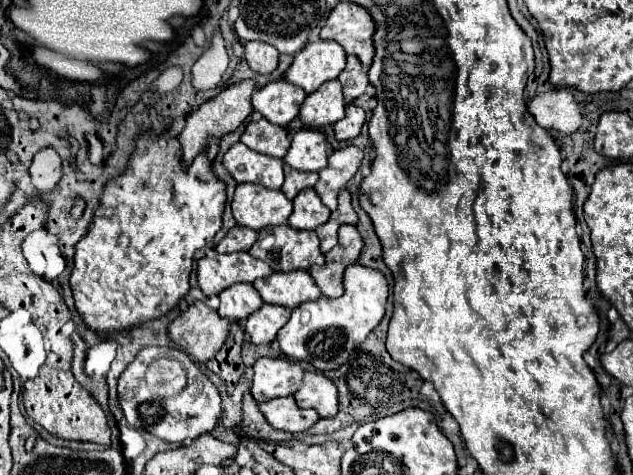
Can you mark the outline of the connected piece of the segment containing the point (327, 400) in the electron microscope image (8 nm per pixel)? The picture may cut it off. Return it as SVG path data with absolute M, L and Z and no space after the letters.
M308 371L302 377L302 387L294 393L298 407L312 407L320 417L334 417L338 411L336 385L322 373Z

